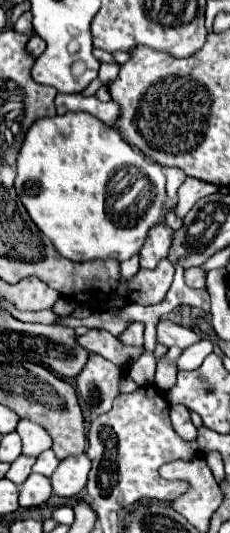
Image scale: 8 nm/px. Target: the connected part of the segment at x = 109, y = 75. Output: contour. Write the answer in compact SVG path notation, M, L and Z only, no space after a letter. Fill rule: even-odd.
M101 63L98 77L104 85L108 85L117 77L119 65L116 63Z

